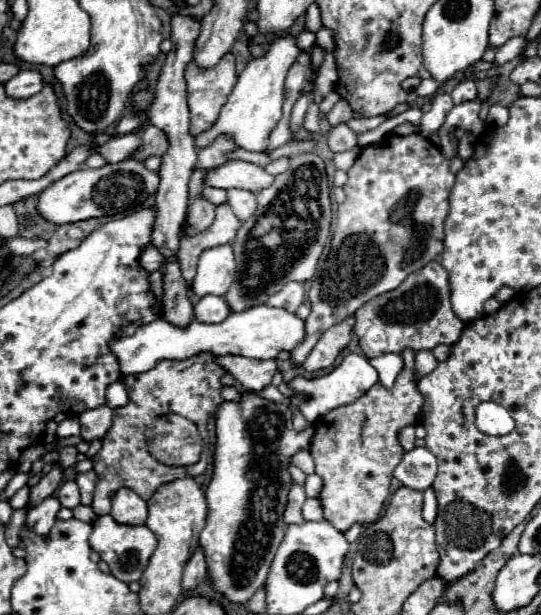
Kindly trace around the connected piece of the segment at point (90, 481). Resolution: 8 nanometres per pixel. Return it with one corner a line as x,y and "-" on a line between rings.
88,470
76,476
76,484
80,486
80,494
82,494
82,504
90,504
92,502
92,494
96,488
96,472

